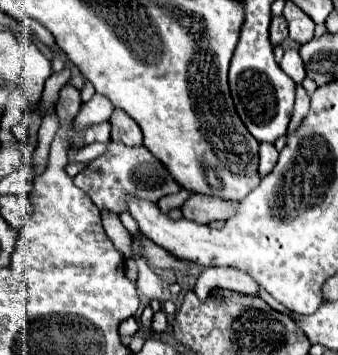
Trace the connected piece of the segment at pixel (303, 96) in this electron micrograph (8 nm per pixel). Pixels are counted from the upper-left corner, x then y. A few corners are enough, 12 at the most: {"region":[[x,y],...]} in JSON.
{"region":[[297,86],[295,112],[287,134],[303,122],[309,112],[309,96],[303,86]]}

